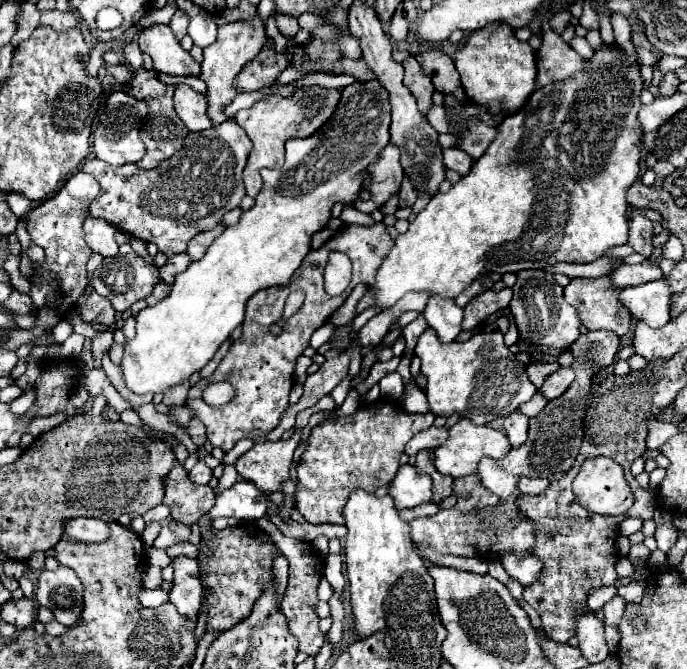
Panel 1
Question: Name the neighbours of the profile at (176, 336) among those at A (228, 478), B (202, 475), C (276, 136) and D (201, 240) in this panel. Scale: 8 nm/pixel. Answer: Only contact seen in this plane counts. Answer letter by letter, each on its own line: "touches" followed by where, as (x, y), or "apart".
A: apart
B: apart
C: touches (294, 138)
D: touches (209, 246)

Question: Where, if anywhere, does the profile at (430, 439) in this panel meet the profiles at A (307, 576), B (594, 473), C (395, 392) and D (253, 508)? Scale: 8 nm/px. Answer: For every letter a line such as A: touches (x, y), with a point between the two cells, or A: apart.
A: apart
B: apart
C: apart
D: apart

